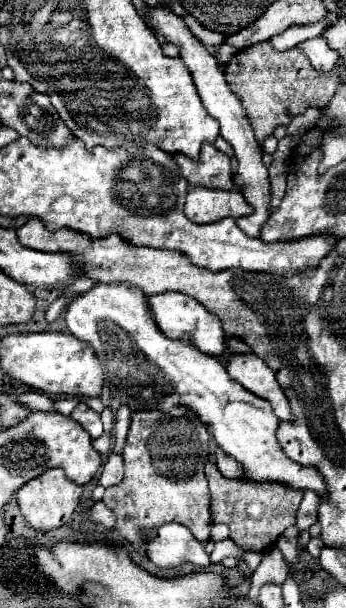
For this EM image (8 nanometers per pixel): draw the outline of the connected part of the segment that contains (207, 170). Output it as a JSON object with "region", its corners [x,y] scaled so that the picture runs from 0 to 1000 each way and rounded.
{"region":[[[590,235],[572,263],[555,263],[532,253],[497,253],[497,260],[514,270],[526,293],[538,293],[543,306],[555,309],[584,306],[630,313],[694,313],[665,280],[665,257],[636,250],[618,237]]]}

